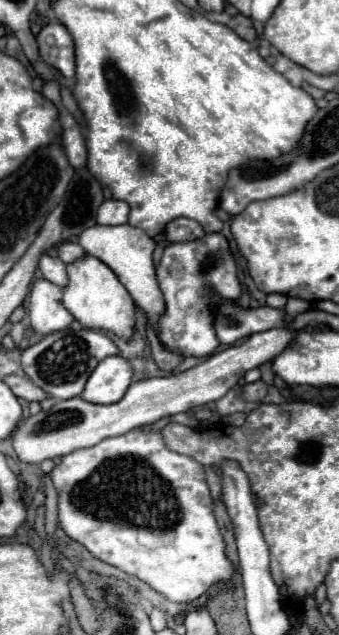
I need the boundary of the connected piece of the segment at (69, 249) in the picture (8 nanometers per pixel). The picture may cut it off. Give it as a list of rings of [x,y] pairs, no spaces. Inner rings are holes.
[[[72,241],[60,243],[60,245],[56,247],[56,253],[58,253],[58,257],[60,257],[64,263],[72,263],[72,261],[76,261],[76,259],[84,257],[82,247],[80,247],[78,243],[72,243]]]

